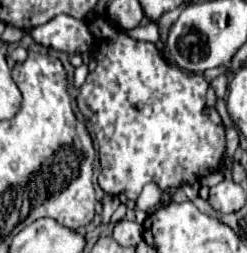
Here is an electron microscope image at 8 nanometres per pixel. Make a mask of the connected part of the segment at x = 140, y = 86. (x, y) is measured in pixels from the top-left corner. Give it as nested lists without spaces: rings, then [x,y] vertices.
[[[91,16],[89,26],[97,26],[99,48],[95,44],[93,54],[99,64],[93,72],[89,72],[85,84],[81,86],[77,106],[81,114],[93,124],[99,140],[99,186],[103,192],[111,196],[125,194],[129,200],[137,200],[143,186],[149,182],[155,182],[161,190],[167,190],[179,188],[183,184],[195,184],[197,178],[205,178],[221,170],[225,158],[225,128],[213,124],[205,114],[209,82],[203,76],[189,76],[183,70],[169,66],[155,44],[129,38],[103,16]]]

